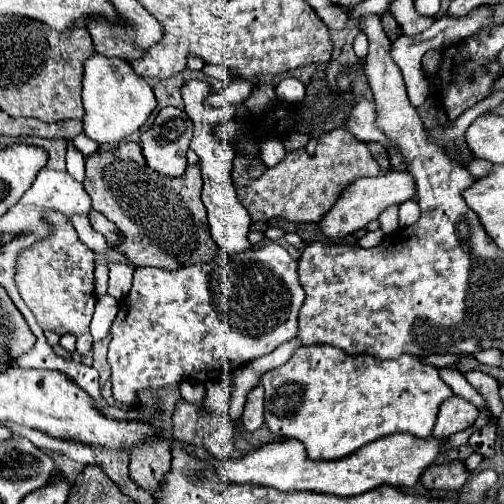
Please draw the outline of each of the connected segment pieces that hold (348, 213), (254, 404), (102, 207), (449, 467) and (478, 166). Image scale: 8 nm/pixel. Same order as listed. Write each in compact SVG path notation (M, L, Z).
M387 172L385 176L377 176L377 178L359 178L353 184L349 184L343 194L339 196L339 200L323 214L319 228L321 234L325 234L329 240L341 240L361 228L365 228L369 222L377 220L379 214L391 206L391 204L403 204L407 200L411 200L417 194L415 190L415 182L411 178L411 174L407 172Z
M257 384L249 396L247 396L247 402L245 402L245 410L243 410L243 416L241 416L241 422L245 426L245 430L253 432L257 428L263 426L263 386Z
M121 142L111 150L99 150L85 158L85 190L89 190L93 208L105 218L117 224L121 230L121 242L113 246L119 254L125 254L135 266L155 266L155 268L181 268L199 262L209 262L219 256L217 242L213 242L207 232L207 210L201 202L201 172L199 166L187 166L181 178L161 178L153 174L145 164L141 146L137 142Z
M451 462L431 466L431 470L425 470L425 474L421 476L421 482L427 490L459 490L469 476L471 474L463 466L463 462Z
M474 159L467 167L470 174L475 178L481 178L489 173L493 164L484 159Z

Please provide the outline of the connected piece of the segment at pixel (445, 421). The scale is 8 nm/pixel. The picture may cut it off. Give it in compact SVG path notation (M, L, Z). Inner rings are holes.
M451 394L439 406L433 436L441 438L441 436L451 436L455 432L461 432L477 420L477 414L479 414L479 410L475 404L471 404L469 400L457 396L457 394Z

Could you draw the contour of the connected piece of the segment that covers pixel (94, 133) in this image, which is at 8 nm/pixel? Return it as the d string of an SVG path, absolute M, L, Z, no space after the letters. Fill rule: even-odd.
M93 54L83 62L83 108L85 134L103 148L119 144L129 134L137 132L155 110L157 100L145 78L133 74L133 68L121 58Z

